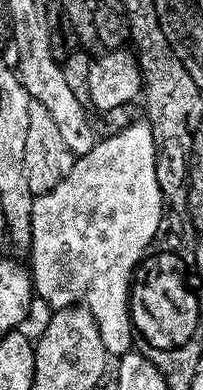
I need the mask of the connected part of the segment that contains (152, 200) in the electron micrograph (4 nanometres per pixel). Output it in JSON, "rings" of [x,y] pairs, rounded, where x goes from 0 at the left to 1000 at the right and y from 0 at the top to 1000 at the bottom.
{"rings":[[[655,308],[576,346],[493,354],[438,395],[399,395],[360,413],[345,441],[286,474],[158,510],[148,710],[172,762],[241,774],[256,790],[389,779],[438,795],[542,913],[621,908],[655,895],[660,844],[640,803],[650,703],[778,595],[803,541],[798,492],[768,449],[768,372],[749,356],[749,326],[709,308]]]}

